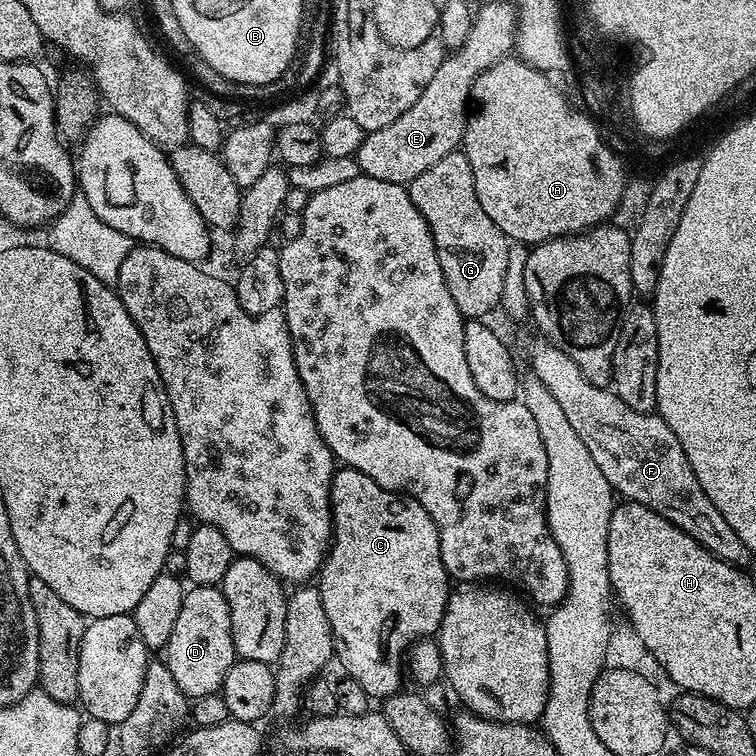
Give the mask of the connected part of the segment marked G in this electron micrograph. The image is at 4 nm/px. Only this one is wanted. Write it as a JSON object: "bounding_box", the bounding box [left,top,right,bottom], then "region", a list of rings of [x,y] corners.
{"bounding_box":[407,151,510,318],"region":[[[463,151],[446,154],[446,158],[442,158],[442,162],[434,162],[430,170],[422,170],[422,174],[418,174],[418,178],[407,185],[407,190],[432,232],[438,262],[446,278],[450,298],[454,298],[454,306],[458,306],[466,318],[484,318],[487,312],[497,311],[500,308],[502,286],[506,282],[506,258],[510,241],[502,234],[502,230],[498,230],[498,226],[494,226],[494,222],[490,222],[490,214],[482,210],[482,202],[478,202],[478,194],[474,190],[474,170]]]}

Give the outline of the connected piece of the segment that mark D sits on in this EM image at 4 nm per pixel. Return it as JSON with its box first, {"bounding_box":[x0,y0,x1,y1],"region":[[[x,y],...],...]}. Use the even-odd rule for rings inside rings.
{"bounding_box":[166,586,238,698],"region":[[[192,586],[185,591],[182,598],[182,611],[178,613],[178,622],[174,622],[174,631],[166,649],[166,663],[174,676],[174,681],[188,698],[202,694],[214,694],[224,687],[224,679],[238,657],[234,638],[230,630],[230,606],[226,606],[223,591],[216,586]]]}

